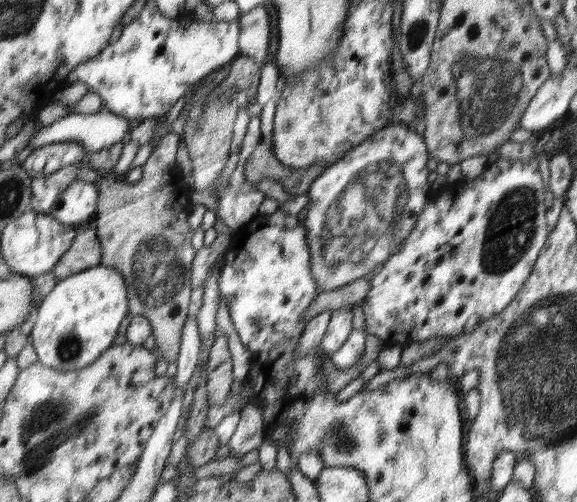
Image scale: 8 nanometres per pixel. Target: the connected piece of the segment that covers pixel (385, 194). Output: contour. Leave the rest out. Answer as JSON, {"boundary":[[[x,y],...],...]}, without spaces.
{"boundary":[[[389,125],[365,139],[360,145],[351,149],[342,159],[326,168],[320,175],[313,181],[313,184],[307,191],[308,203],[304,207],[300,220],[301,225],[305,227],[306,234],[308,234],[308,250],[310,250],[310,270],[312,271],[312,280],[316,282],[317,292],[332,291],[338,287],[342,287],[348,283],[354,282],[360,278],[369,277],[376,266],[385,263],[390,256],[399,252],[400,246],[404,244],[404,239],[408,236],[411,228],[415,224],[417,217],[422,213],[422,210],[429,202],[426,195],[431,190],[431,183],[427,180],[429,153],[427,152],[427,145],[424,138],[408,125]]]}

